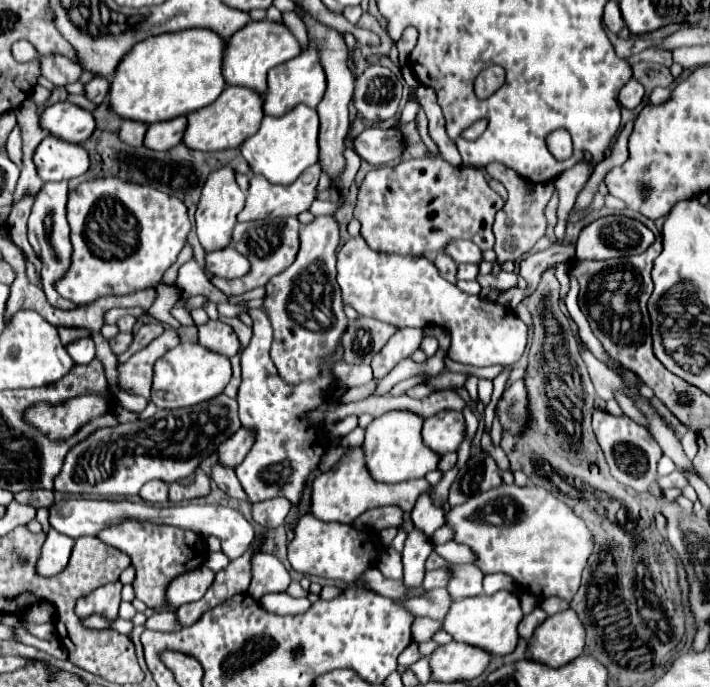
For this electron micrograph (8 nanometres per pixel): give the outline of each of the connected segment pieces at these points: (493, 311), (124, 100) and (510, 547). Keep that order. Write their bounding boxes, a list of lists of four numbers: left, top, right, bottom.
[[338,237,528,365],[110,29,226,123],[444,485,594,601]]

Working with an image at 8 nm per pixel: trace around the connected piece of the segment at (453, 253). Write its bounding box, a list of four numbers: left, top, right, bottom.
[444,241,482,263]

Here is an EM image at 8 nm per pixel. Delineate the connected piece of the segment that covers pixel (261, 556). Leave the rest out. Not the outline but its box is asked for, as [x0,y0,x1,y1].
[248,553,290,599]

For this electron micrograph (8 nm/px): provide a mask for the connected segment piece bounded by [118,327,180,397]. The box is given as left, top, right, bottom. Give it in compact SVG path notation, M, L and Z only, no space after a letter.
M168 327L156 341L152 341L148 347L138 351L130 357L130 361L118 365L120 371L120 385L136 395L150 397L152 391L152 377L154 377L154 363L164 357L166 351L176 347L180 343L178 333Z

